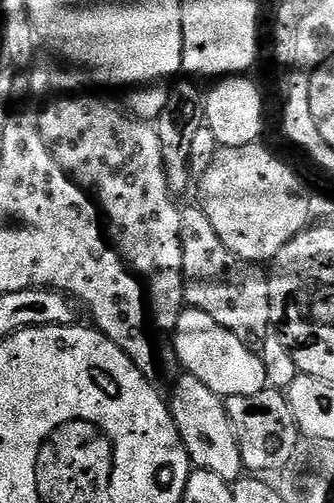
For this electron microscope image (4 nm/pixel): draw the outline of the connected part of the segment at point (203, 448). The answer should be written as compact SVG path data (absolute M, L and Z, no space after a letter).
M182 373L172 383L173 395L167 401L173 412L179 436L189 453L190 463L196 469L215 472L224 482L234 483L246 473L243 456L239 452L239 440L235 436L235 428L227 416L224 401L203 380L195 380L195 376Z

